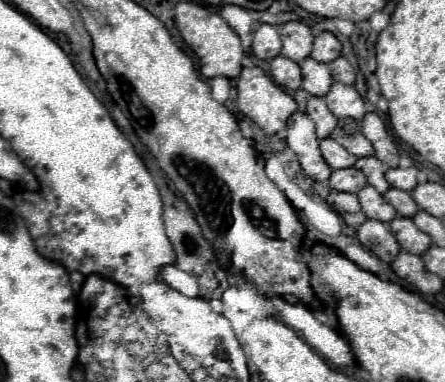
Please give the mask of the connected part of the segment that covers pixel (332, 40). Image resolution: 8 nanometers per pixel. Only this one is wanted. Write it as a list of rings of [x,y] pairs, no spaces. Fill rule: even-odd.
[[[321,32],[315,36],[311,58],[317,62],[333,62],[333,58],[341,56],[341,42],[331,32]]]

